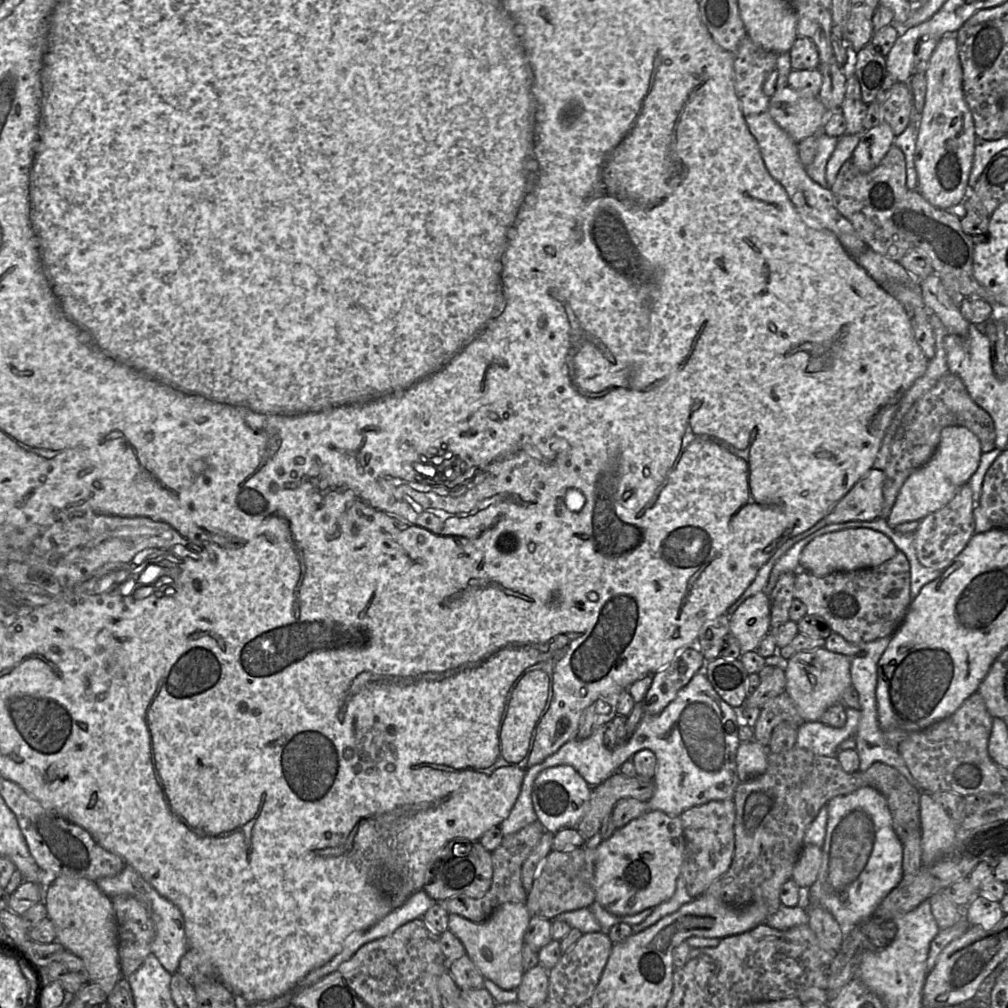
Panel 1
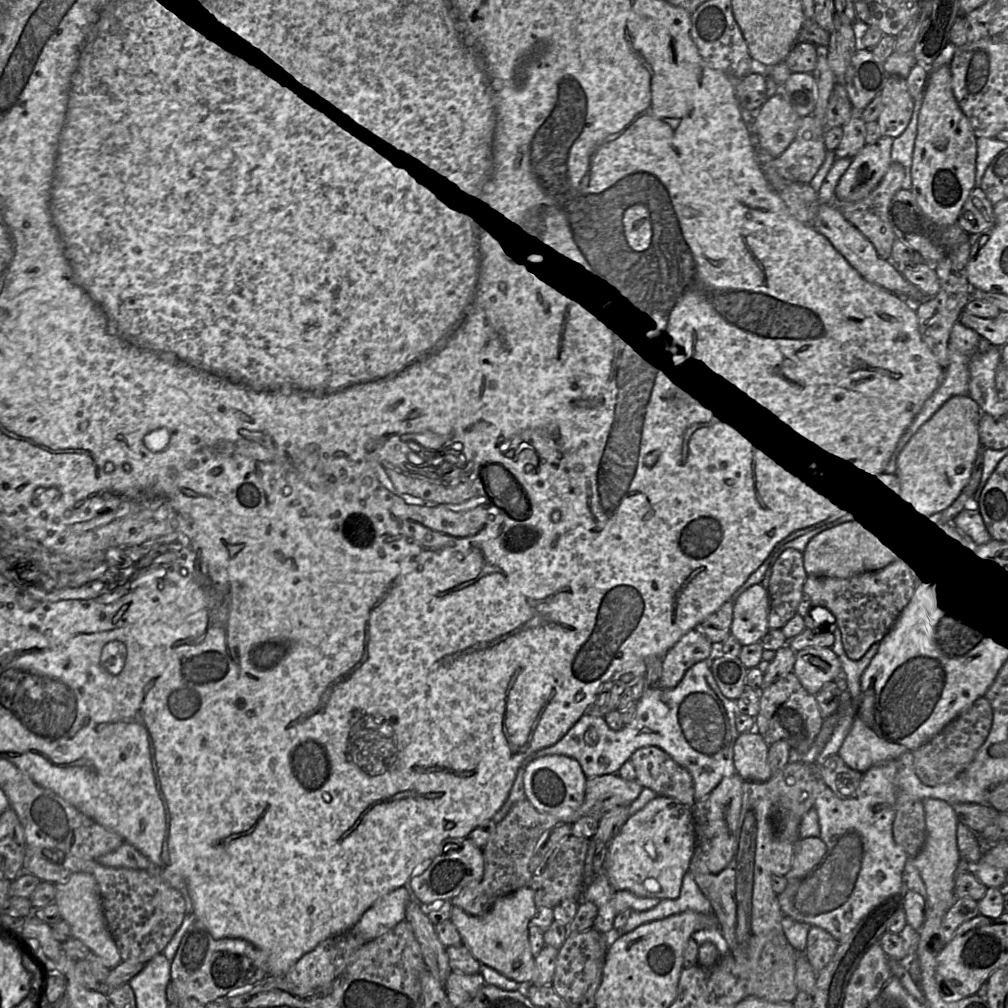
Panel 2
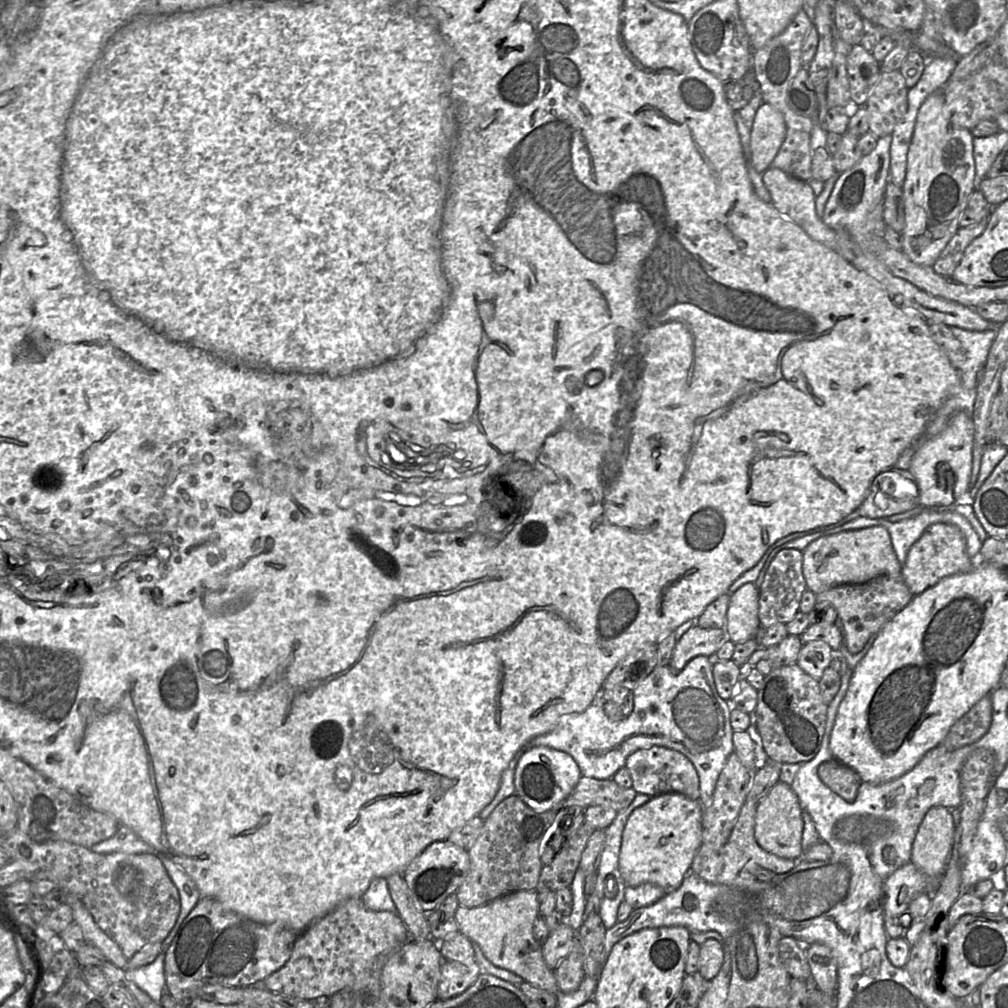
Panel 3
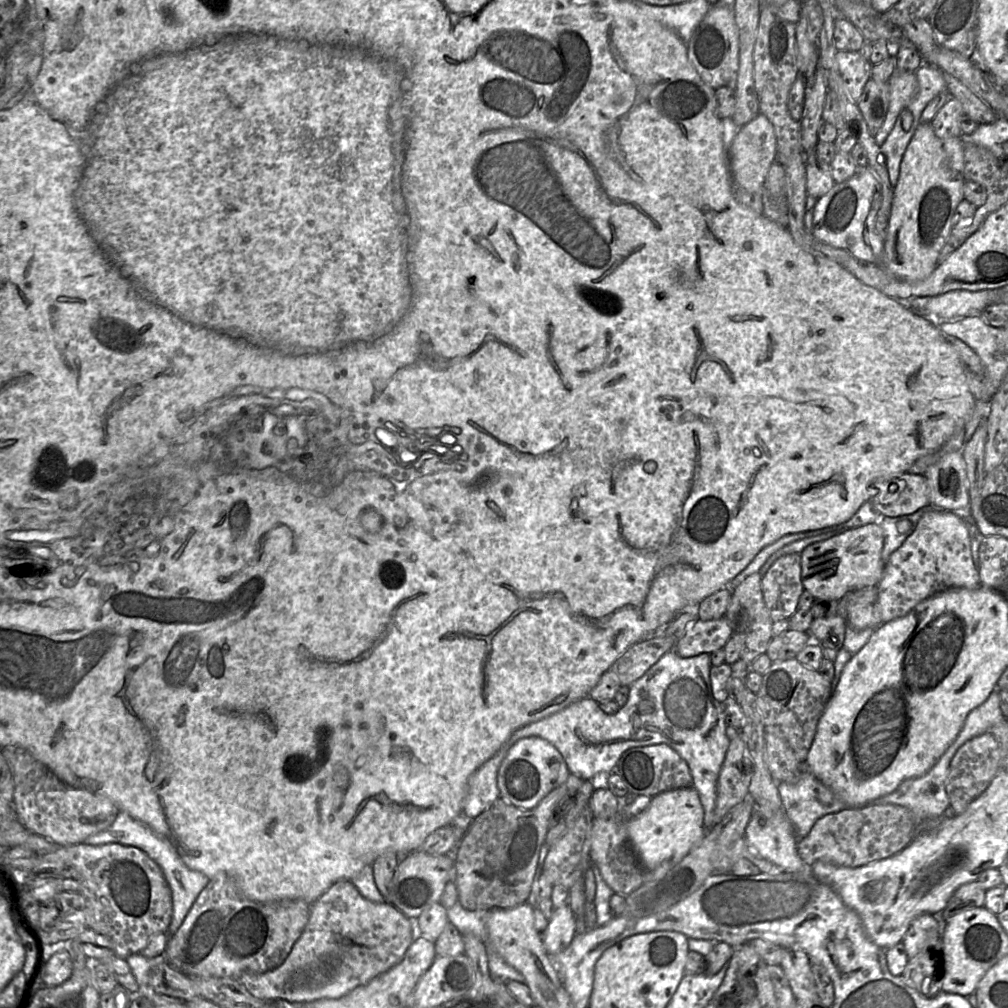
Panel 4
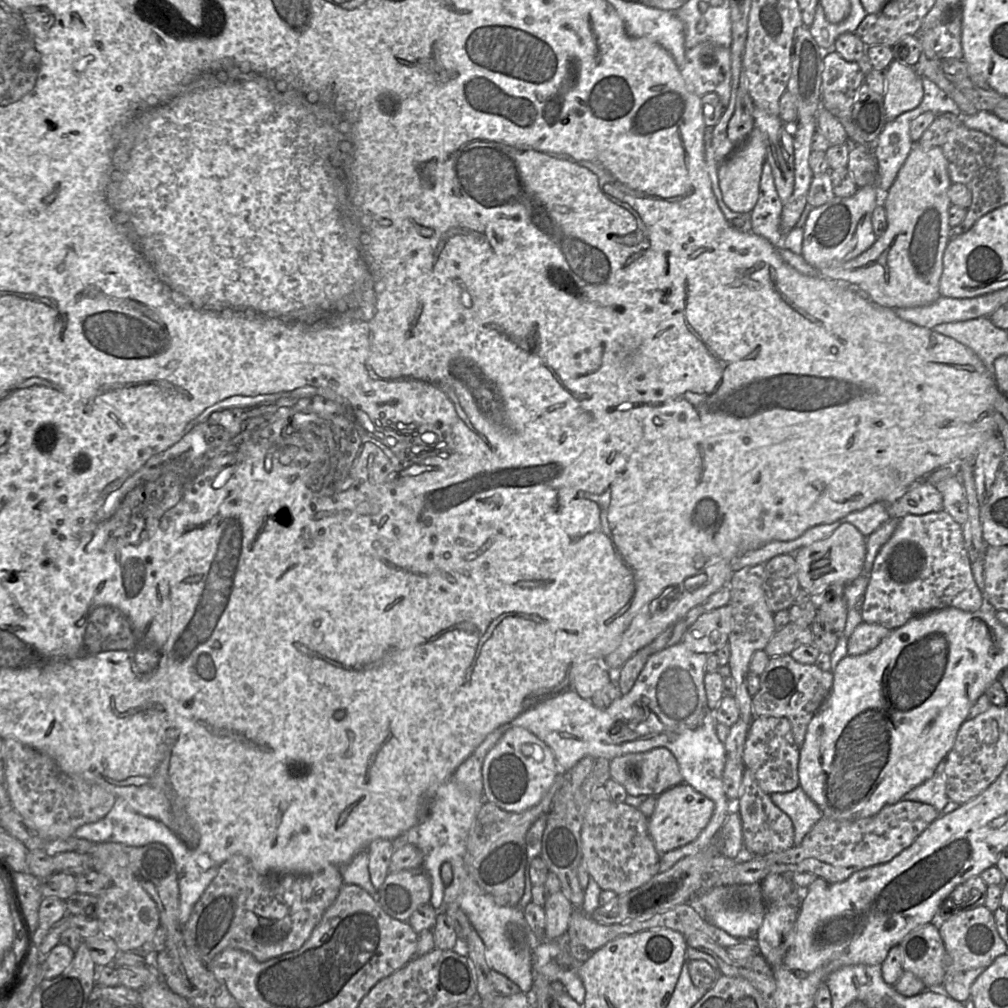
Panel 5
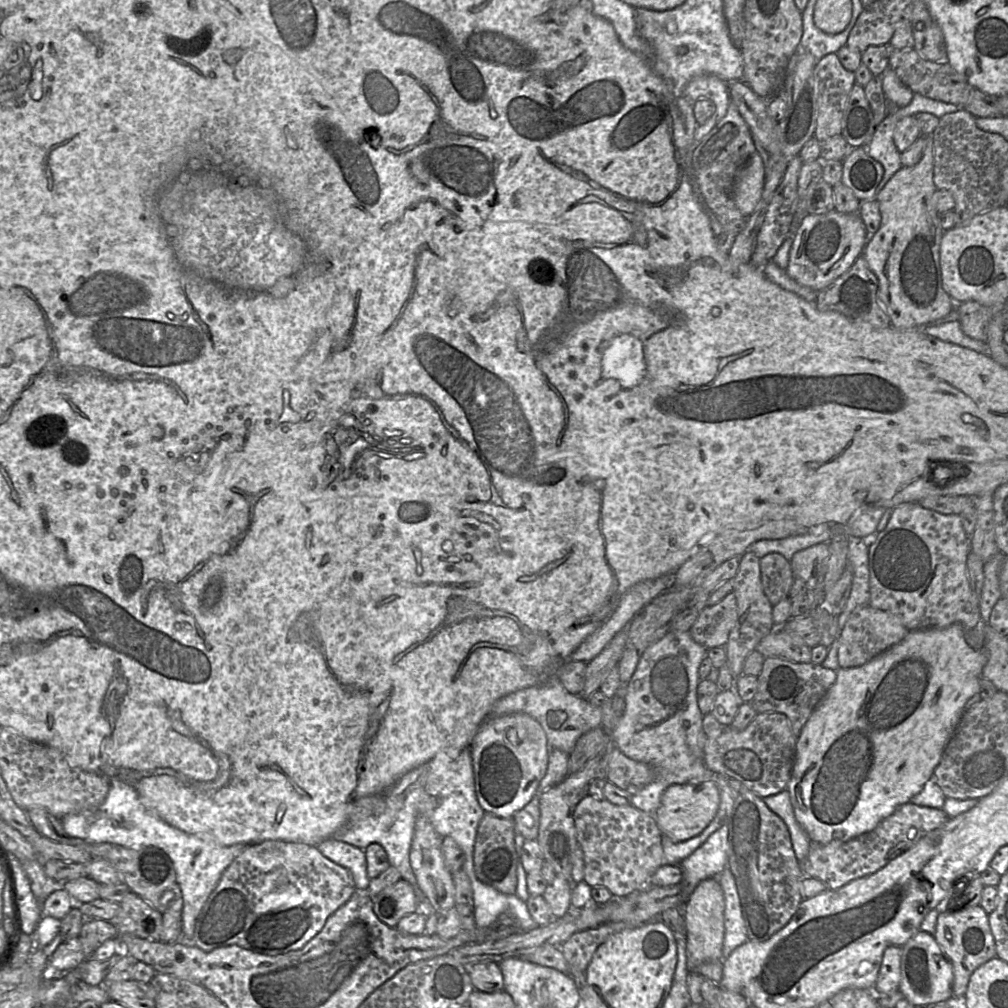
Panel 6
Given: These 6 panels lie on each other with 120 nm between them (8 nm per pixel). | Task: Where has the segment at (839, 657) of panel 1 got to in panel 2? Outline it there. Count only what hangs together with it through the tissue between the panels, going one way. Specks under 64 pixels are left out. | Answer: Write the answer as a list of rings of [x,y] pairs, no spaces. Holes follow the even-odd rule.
[[[809,647],[796,653],[796,660],[792,671],[804,689],[815,695],[820,691],[823,685],[835,678],[842,672],[842,665],[838,656],[829,647]]]

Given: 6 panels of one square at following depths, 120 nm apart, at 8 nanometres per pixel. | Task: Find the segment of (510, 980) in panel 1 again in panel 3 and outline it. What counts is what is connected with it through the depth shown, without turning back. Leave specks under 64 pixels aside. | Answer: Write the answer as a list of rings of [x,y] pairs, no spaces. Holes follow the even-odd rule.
[[[518,891],[503,897],[497,898],[483,906],[467,908],[459,906],[455,911],[455,921],[459,931],[471,942],[479,945],[484,956],[495,966],[511,971],[520,976],[524,981],[529,982],[543,990],[557,993],[558,986],[554,970],[550,969],[543,958],[542,945],[534,938],[533,926],[539,917],[537,891]]]

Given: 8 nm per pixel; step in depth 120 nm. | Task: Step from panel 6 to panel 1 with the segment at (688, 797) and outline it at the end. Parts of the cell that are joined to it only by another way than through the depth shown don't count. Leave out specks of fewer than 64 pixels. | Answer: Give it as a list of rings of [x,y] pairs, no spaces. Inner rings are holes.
[[[650,810],[624,827],[616,829],[613,835],[603,840],[597,848],[589,849],[584,846],[584,849],[587,870],[593,874],[595,902],[616,916],[634,915],[654,908],[674,895],[684,856],[682,822],[680,816],[672,817],[661,810]]]

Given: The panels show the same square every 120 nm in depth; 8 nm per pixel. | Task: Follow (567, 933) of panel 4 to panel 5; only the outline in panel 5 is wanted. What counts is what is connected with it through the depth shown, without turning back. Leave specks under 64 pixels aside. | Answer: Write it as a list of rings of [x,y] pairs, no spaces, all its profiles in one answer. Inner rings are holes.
[[[562,891],[550,894],[545,905],[546,925],[544,937],[553,940],[567,934],[574,906]]]

